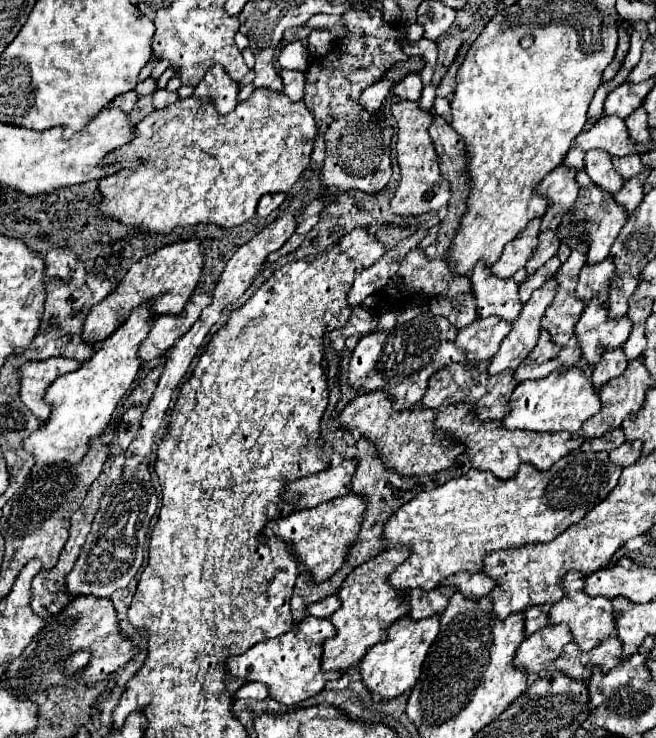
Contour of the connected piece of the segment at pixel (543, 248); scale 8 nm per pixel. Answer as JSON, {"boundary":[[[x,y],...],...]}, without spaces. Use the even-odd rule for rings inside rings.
{"boundary":[[[544,230],[542,234],[540,234],[540,246],[536,248],[536,252],[534,252],[534,260],[530,260],[528,264],[526,264],[526,278],[532,278],[532,274],[546,262],[546,260],[550,260],[554,254],[556,254],[556,250],[558,250],[558,246],[560,246],[560,242],[558,242],[558,234],[556,234],[556,230]]]}

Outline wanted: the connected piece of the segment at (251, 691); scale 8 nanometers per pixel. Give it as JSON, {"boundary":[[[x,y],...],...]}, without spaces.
{"boundary":[[[250,682],[246,686],[242,686],[238,692],[236,692],[236,698],[250,698],[250,700],[266,700],[268,698],[268,690],[262,686],[262,684],[256,684],[256,682]]]}

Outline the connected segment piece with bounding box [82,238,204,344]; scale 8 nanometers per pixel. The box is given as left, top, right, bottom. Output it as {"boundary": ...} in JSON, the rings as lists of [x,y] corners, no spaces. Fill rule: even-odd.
{"boundary":[[[196,238],[162,246],[154,254],[138,260],[136,264],[132,264],[132,268],[122,278],[118,288],[90,310],[90,314],[84,320],[82,338],[88,344],[98,344],[106,340],[114,330],[118,330],[118,326],[122,326],[122,322],[130,316],[130,310],[134,310],[136,306],[148,300],[154,300],[152,308],[154,308],[154,314],[158,316],[180,314],[200,280],[202,268],[204,268],[204,254],[200,252],[200,242]]]}

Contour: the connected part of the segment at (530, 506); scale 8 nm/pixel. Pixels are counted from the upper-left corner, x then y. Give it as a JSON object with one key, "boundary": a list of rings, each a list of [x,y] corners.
{"boundary":[[[578,450],[574,454],[564,456],[548,472],[540,472],[528,462],[524,462],[520,464],[514,478],[498,480],[494,478],[492,472],[482,472],[478,468],[472,468],[464,476],[452,478],[444,486],[422,492],[416,498],[412,498],[408,504],[404,504],[398,512],[394,512],[392,518],[386,522],[384,528],[386,548],[396,544],[406,544],[412,548],[410,558],[390,574],[390,584],[396,590],[412,590],[412,588],[432,590],[452,574],[480,572],[484,556],[494,550],[518,548],[534,542],[550,542],[556,536],[560,536],[566,528],[574,526],[580,518],[584,518],[594,506],[598,506],[598,502],[602,502],[618,484],[622,470],[624,466],[614,464],[608,458],[608,452],[604,450],[602,452]]]}

